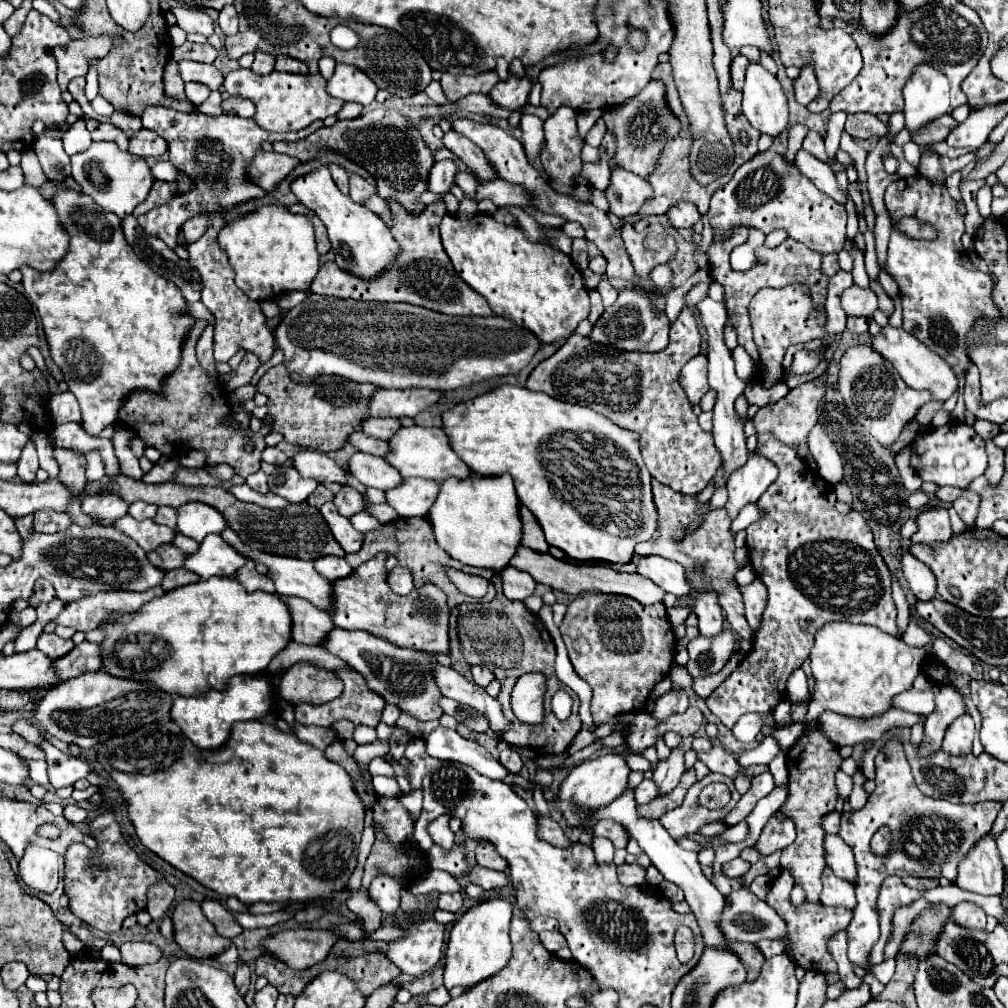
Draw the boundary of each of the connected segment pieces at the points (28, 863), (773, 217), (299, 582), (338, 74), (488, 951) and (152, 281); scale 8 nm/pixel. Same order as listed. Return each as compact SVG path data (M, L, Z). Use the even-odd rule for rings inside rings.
M31 844L27 846L21 862L19 876L35 892L53 892L63 874L63 860L57 852Z
M759 152L745 162L735 176L721 186L709 206L709 222L717 234L729 234L735 226L753 226L765 234L773 230L787 230L787 234L807 248L829 254L839 252L845 240L845 206L827 198L809 178L805 178L793 164L787 164L777 152Z
M227 528L221 536L239 554L243 554L245 558L249 558L257 564L265 564L269 568L269 578L273 580L277 594L299 596L299 598L305 598L305 600L313 602L321 610L331 610L331 582L327 578L323 578L321 574L317 574L317 570L313 568L313 562L299 560L299 558L287 558L287 556L275 556L275 554L267 554L267 552L261 552L261 550L251 550L245 542L241 542L241 538L237 538L235 530L231 530L231 528Z
M337 64L333 78L327 84L327 92L345 102L359 102L363 106L371 104L377 94L375 82L363 74L363 70L355 70L355 66Z
M503 898L487 900L471 910L467 910L453 926L451 938L447 942L445 952L445 988L451 990L455 986L473 986L493 974L497 974L503 966L507 966L511 958L511 940L509 940L509 920L511 920L511 904Z
M57 188L51 204L57 210L63 230L71 236L69 252L49 272L21 268L21 284L25 296L41 316L41 324L51 346L51 358L63 370L69 390L79 400L83 430L91 436L99 436L103 428L115 424L121 400L131 390L157 392L161 380L179 366L183 338L195 320L185 314L187 302L177 286L171 280L157 276L135 256L123 236L121 218L101 210L91 196L73 188Z

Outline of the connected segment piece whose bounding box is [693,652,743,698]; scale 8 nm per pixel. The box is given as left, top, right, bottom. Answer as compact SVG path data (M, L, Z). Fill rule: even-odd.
M735 652L733 656L731 656L731 660L727 662L727 666L719 672L719 674L711 674L711 676L705 676L705 678L695 678L693 680L693 690L695 690L695 694L699 694L701 698L707 698L735 668L737 668L737 664L741 662L741 654L739 652Z

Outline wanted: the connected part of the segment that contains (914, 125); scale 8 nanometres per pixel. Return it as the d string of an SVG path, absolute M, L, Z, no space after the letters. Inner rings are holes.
M921 64L903 88L905 128L915 134L949 112L949 80L943 72Z

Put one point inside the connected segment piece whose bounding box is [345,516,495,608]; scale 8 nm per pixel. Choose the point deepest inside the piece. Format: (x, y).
(410, 540)

